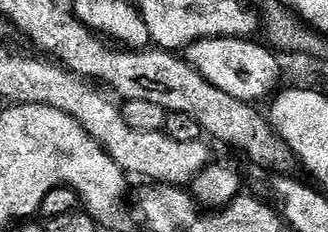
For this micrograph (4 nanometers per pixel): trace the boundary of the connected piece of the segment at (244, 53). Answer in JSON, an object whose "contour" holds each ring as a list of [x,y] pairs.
{"contour":[[[209,37],[185,46],[184,56],[192,67],[196,67],[196,71],[200,71],[200,75],[208,79],[208,83],[212,83],[212,87],[224,91],[224,95],[258,103],[261,97],[269,98],[283,84],[284,61],[272,50],[265,49],[256,42],[257,40],[245,37]]]}

